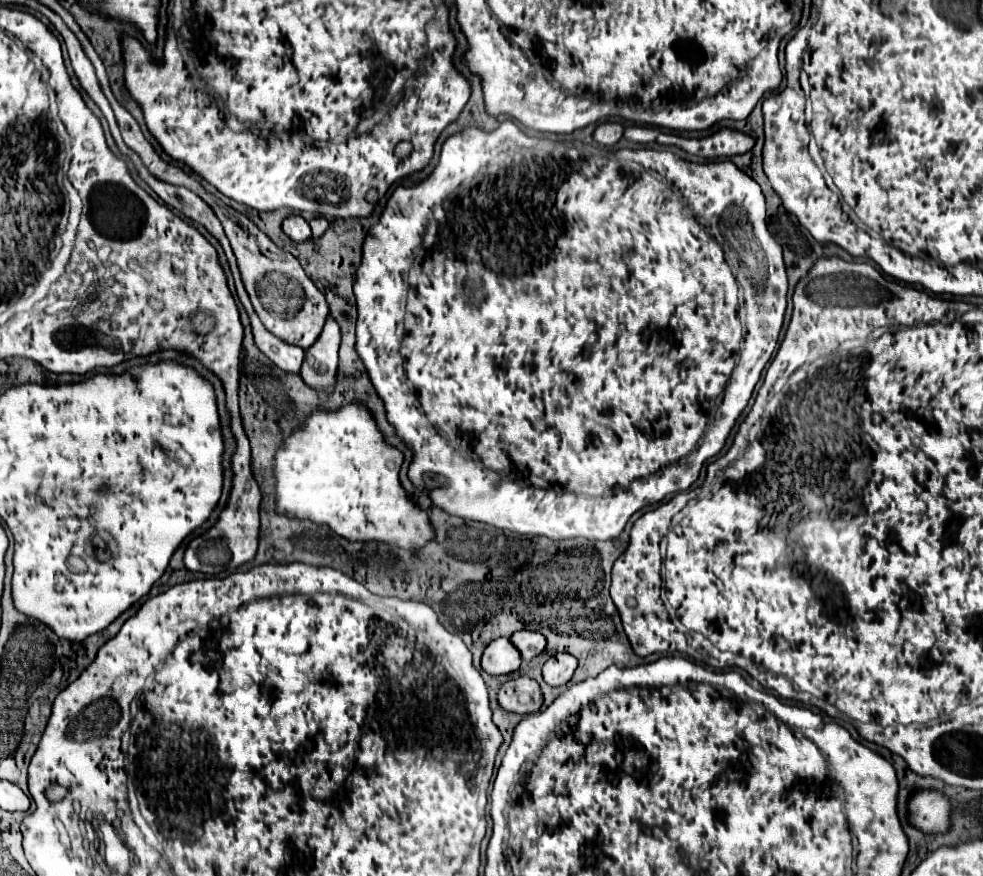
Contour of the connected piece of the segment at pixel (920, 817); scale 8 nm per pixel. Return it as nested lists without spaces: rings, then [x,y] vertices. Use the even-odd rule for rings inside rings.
[[[916,791],[910,797],[910,821],[924,833],[944,833],[950,823],[950,801],[936,791]]]

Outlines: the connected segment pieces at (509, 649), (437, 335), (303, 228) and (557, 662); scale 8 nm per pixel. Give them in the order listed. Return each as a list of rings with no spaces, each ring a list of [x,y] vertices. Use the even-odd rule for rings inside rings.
[[[500,637],[494,639],[482,655],[482,669],[488,675],[510,675],[514,671],[518,671],[522,665],[520,653],[516,651],[516,647],[510,643],[508,637]]]
[[[504,121],[496,131],[492,133],[484,133],[480,129],[464,129],[452,137],[448,137],[442,145],[442,153],[440,153],[440,161],[436,165],[436,169],[432,171],[432,175],[422,181],[420,185],[414,185],[410,189],[406,187],[398,187],[396,193],[406,193],[406,195],[392,195],[386,203],[386,209],[384,213],[380,215],[380,221],[378,225],[374,225],[368,235],[366,235],[366,241],[364,241],[364,253],[362,253],[362,265],[356,273],[356,281],[354,281],[354,295],[356,295],[356,303],[358,303],[358,325],[356,325],[356,351],[360,355],[360,359],[364,361],[366,369],[368,369],[368,375],[370,375],[370,381],[372,385],[376,387],[378,395],[384,399],[384,405],[386,405],[386,415],[388,415],[388,421],[396,427],[398,435],[402,437],[402,441],[414,451],[414,461],[410,465],[410,479],[412,483],[416,483],[416,487],[424,487],[424,483],[436,475],[444,475],[446,477],[446,485],[440,487],[440,489],[432,489],[430,491],[430,497],[432,501],[442,507],[444,511],[448,511],[450,515],[458,515],[458,517],[466,517],[466,519],[472,519],[472,521],[482,521],[482,523],[488,523],[496,529],[508,529],[508,531],[514,531],[514,533],[522,533],[522,535],[546,535],[550,539],[556,539],[556,541],[562,541],[562,539],[572,539],[572,537],[586,537],[586,539],[600,539],[600,541],[606,541],[606,539],[614,539],[622,533],[626,521],[642,507],[648,507],[648,505],[654,505],[658,501],[662,501],[666,495],[674,495],[674,493],[680,493],[680,491],[686,491],[700,475],[700,469],[704,465],[706,459],[714,457],[726,443],[726,437],[730,435],[736,419],[742,415],[744,407],[748,405],[748,399],[760,379],[760,373],[764,369],[764,365],[770,361],[772,353],[774,353],[774,347],[778,343],[778,333],[782,329],[782,321],[784,321],[784,311],[786,311],[786,291],[788,291],[788,279],[786,279],[786,269],[784,269],[784,261],[782,261],[782,247],[772,239],[768,227],[766,227],[766,207],[764,207],[764,195],[760,191],[760,185],[750,179],[744,171],[740,171],[732,161],[718,161],[718,163],[704,163],[704,165],[698,165],[698,163],[686,163],[686,161],[680,161],[676,155],[672,155],[670,151],[658,151],[655,149],[639,148],[639,149],[627,149],[621,148],[606,149],[606,147],[594,147],[594,145],[584,145],[584,143],[556,143],[556,141],[550,141],[550,139],[536,139],[531,135],[524,135],[512,123],[512,121]],[[560,195],[570,195],[570,203],[564,203],[564,199],[560,199]],[[724,255],[728,255],[728,263],[732,263],[732,271],[736,271],[736,279],[730,271],[730,265],[726,263]],[[736,281],[740,283],[742,291],[744,291],[744,309],[746,309],[746,323],[744,323],[744,333],[742,333],[742,326],[738,321],[738,285]]]
[[[288,215],[282,223],[284,233],[292,239],[292,241],[306,241],[310,239],[310,225],[302,215]]]
[[[558,653],[544,663],[544,669],[542,669],[544,681],[552,687],[566,685],[574,675],[576,665],[578,665],[576,657],[572,657],[570,653]]]

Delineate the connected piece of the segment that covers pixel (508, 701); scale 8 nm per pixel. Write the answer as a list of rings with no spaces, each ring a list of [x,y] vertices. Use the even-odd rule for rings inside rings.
[[[516,677],[506,681],[498,691],[498,703],[510,713],[536,713],[542,707],[542,693],[534,679]]]

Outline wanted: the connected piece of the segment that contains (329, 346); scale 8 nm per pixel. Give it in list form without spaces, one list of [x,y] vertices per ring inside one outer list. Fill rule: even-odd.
[[[328,317],[328,323],[324,323],[320,339],[316,339],[316,343],[312,343],[312,347],[304,351],[300,375],[310,387],[328,391],[332,389],[338,367],[338,345],[340,345],[340,327],[332,317]]]

